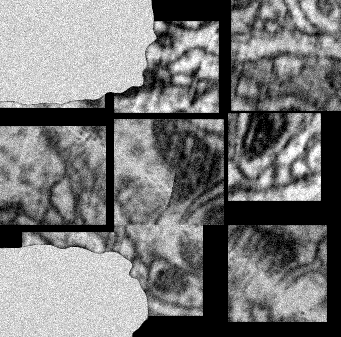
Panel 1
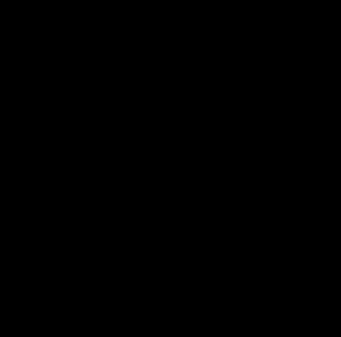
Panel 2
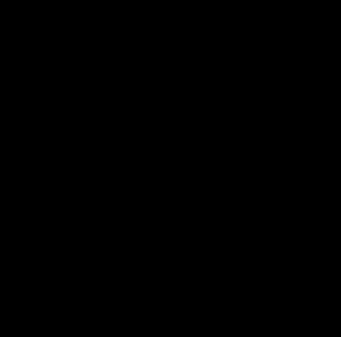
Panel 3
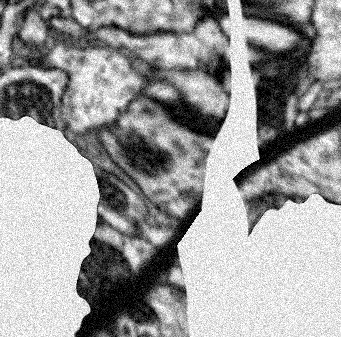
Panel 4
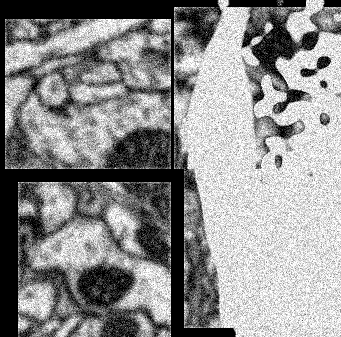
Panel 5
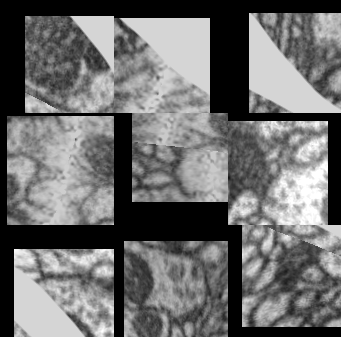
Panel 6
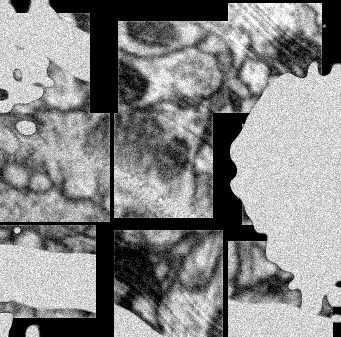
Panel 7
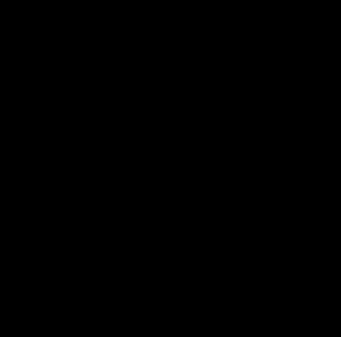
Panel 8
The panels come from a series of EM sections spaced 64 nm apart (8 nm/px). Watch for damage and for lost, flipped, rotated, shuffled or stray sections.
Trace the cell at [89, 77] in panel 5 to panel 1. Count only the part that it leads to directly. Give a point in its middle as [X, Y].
[192, 61]

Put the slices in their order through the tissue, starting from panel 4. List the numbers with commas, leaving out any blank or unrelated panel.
4, 1, 7, 6, 5

